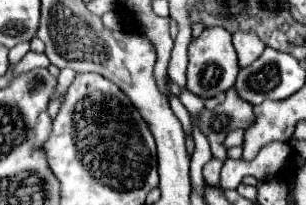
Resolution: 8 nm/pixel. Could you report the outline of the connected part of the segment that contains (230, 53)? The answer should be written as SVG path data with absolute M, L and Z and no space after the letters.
M205 28L203 34L189 44L189 66L187 66L187 90L199 98L213 98L227 92L239 74L237 54L231 42L231 34L221 28Z

